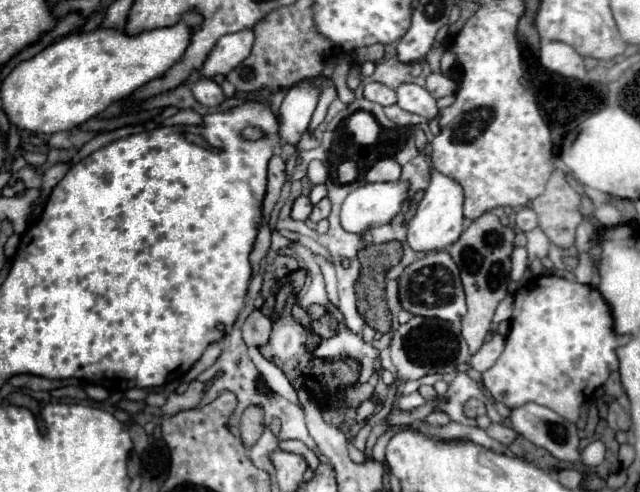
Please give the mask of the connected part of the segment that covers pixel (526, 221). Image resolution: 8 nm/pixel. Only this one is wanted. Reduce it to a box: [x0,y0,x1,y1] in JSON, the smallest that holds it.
[516,208,538,232]

